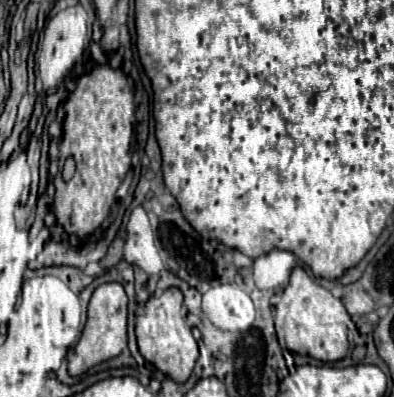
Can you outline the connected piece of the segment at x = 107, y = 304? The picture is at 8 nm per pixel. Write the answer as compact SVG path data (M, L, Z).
M105 283L99 285L89 301L87 311L87 323L83 329L83 335L79 343L73 347L73 351L67 353L69 361L69 375L77 377L91 369L93 365L99 365L111 357L117 357L127 347L127 295L121 283Z

